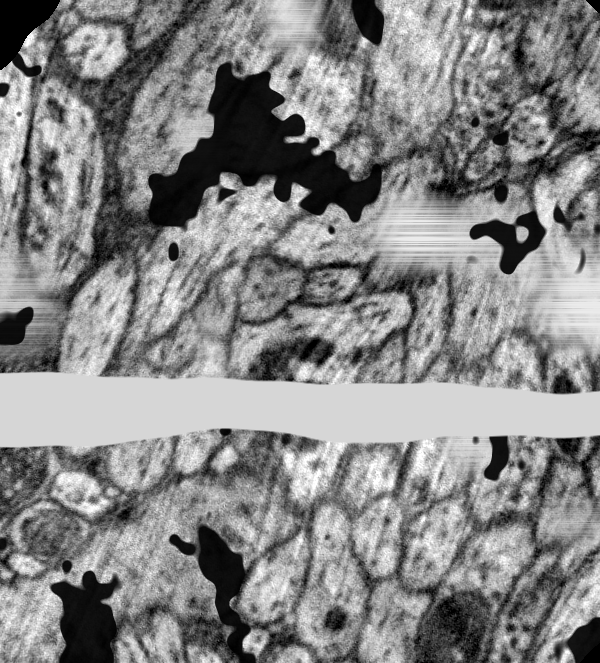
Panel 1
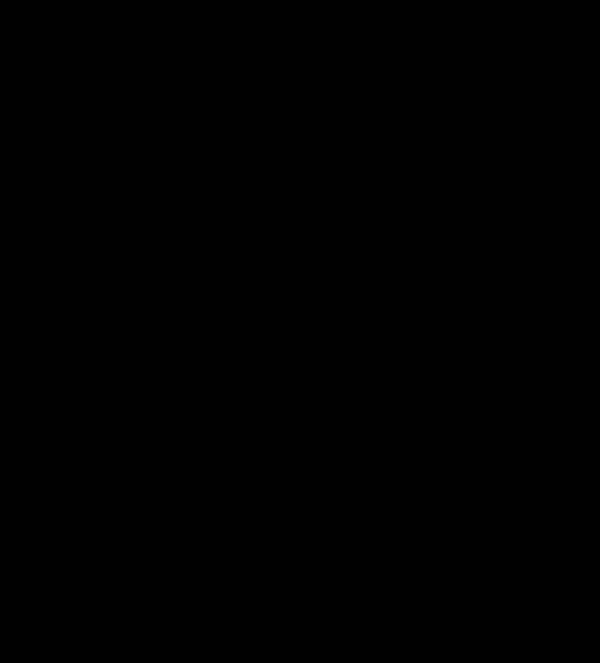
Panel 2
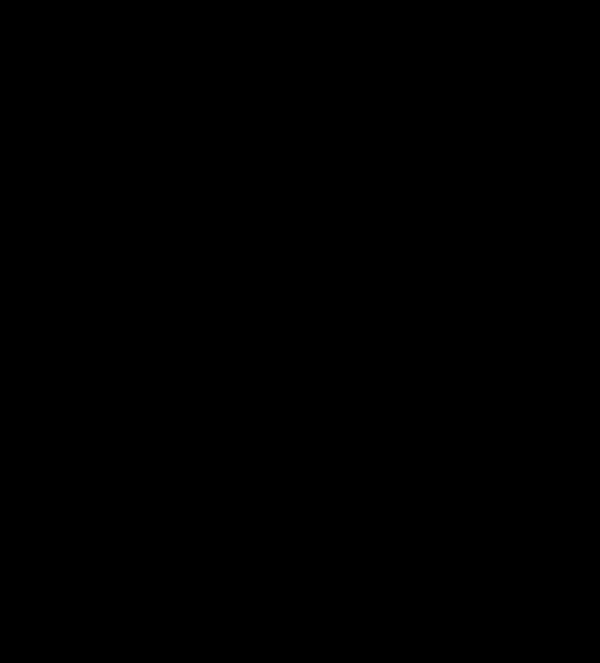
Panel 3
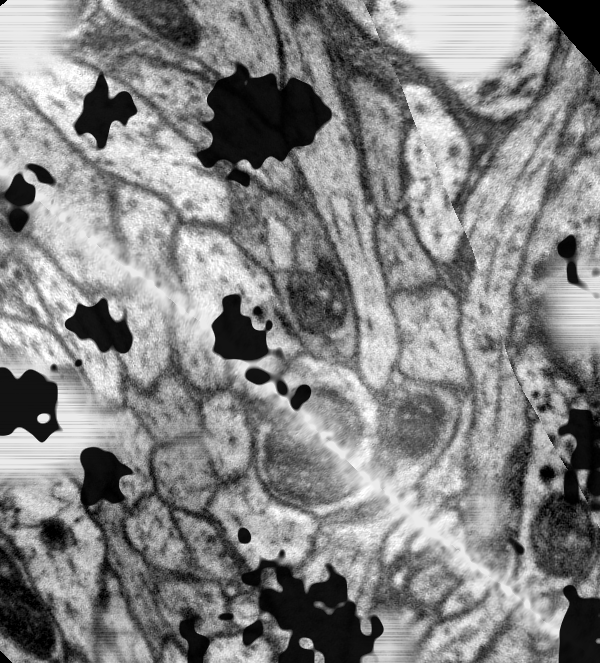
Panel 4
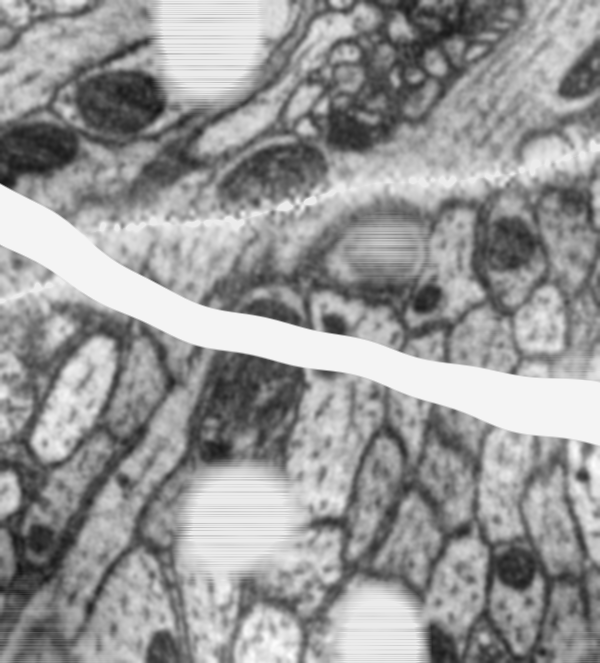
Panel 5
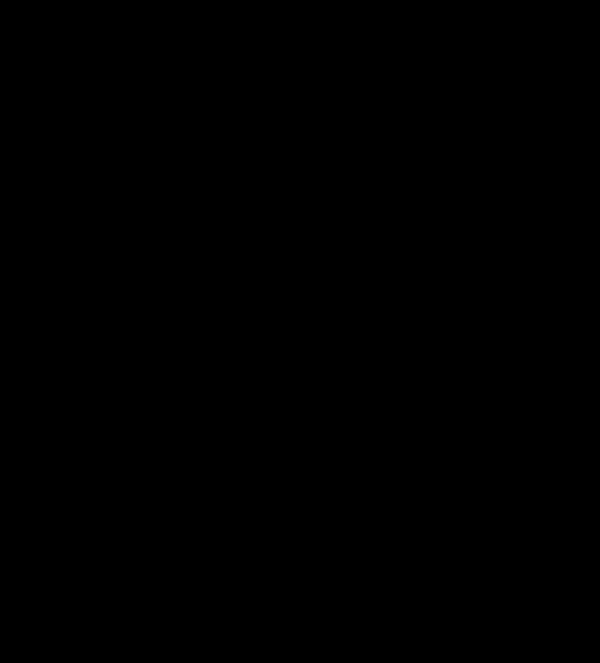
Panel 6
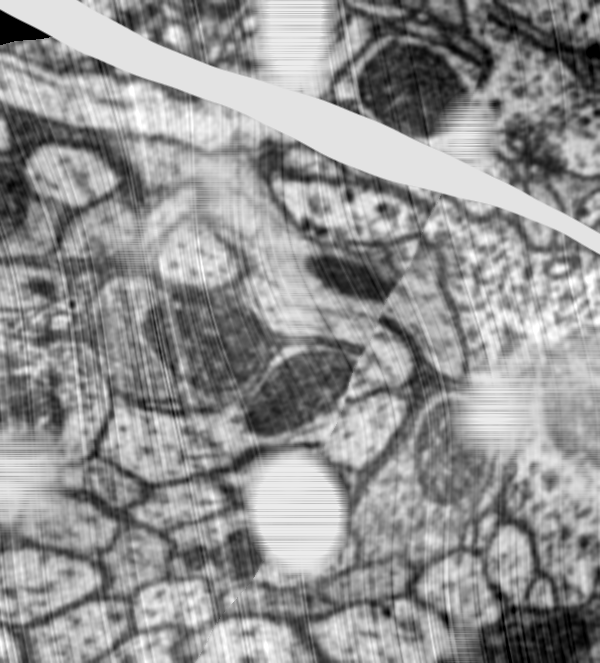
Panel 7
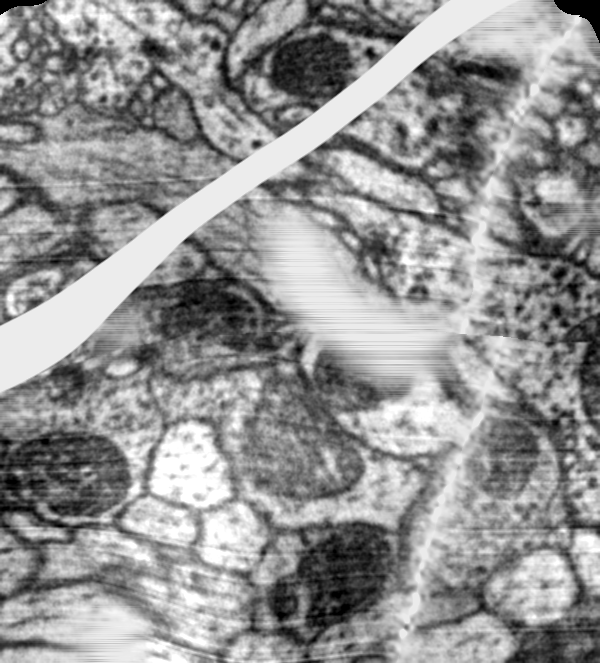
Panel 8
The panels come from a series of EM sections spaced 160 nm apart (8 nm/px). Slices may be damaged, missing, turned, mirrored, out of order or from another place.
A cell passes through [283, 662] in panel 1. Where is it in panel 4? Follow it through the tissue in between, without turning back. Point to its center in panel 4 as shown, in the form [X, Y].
[234, 660]

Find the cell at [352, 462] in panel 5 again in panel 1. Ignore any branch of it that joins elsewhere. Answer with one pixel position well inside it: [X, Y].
[329, 286]

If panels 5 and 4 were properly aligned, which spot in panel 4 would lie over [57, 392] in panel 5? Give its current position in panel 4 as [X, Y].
[437, 124]

